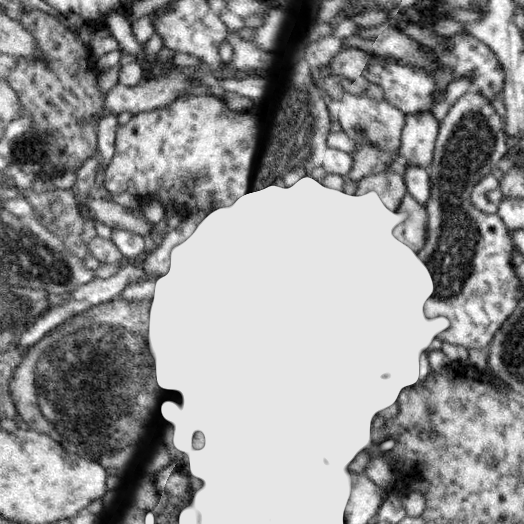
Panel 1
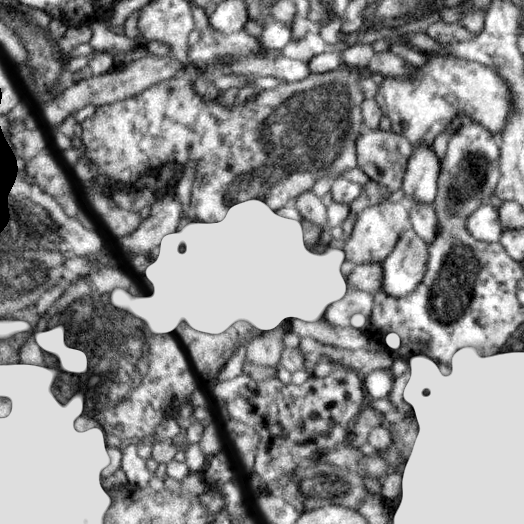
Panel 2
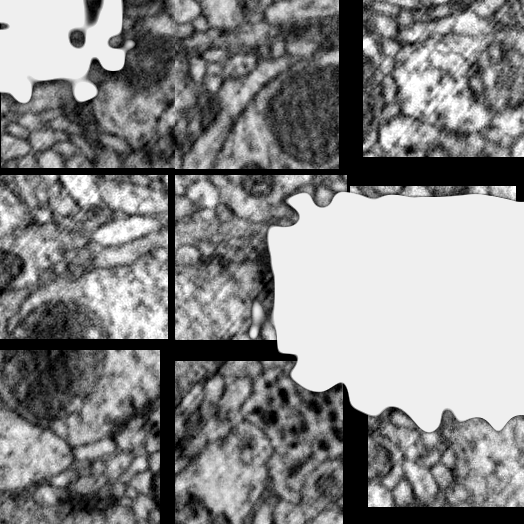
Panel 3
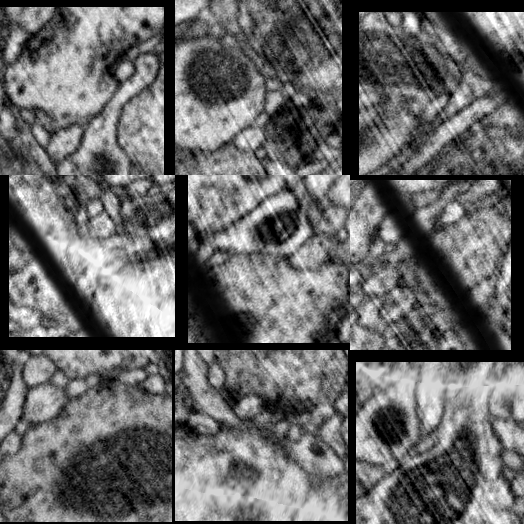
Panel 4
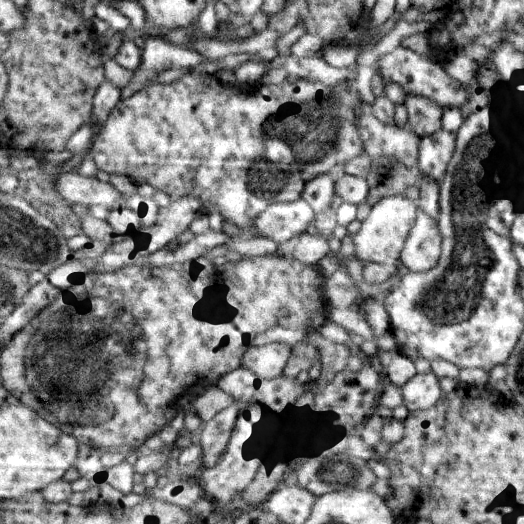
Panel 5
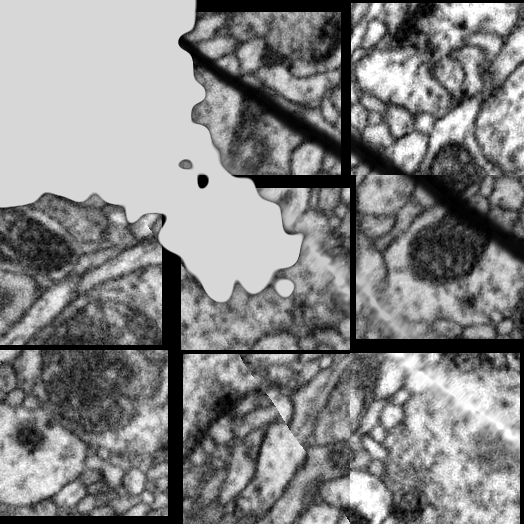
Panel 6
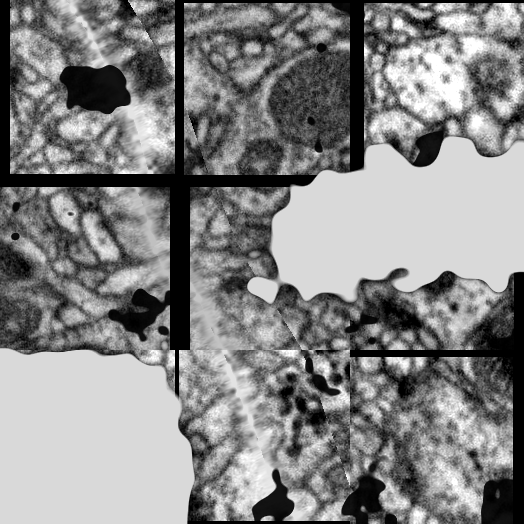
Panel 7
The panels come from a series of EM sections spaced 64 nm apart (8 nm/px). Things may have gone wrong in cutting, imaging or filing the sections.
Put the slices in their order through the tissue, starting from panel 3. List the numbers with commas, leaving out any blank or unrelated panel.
3, 7, 2, 1, 5, 6, 4

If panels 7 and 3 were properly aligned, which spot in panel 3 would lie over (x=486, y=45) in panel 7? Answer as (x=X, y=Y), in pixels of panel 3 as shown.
(x=497, y=50)

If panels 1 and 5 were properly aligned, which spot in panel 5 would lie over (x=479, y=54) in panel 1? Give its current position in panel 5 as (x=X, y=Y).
(x=485, y=75)

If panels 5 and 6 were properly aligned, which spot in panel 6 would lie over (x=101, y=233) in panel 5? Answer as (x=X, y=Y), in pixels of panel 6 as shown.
(x=113, y=236)

